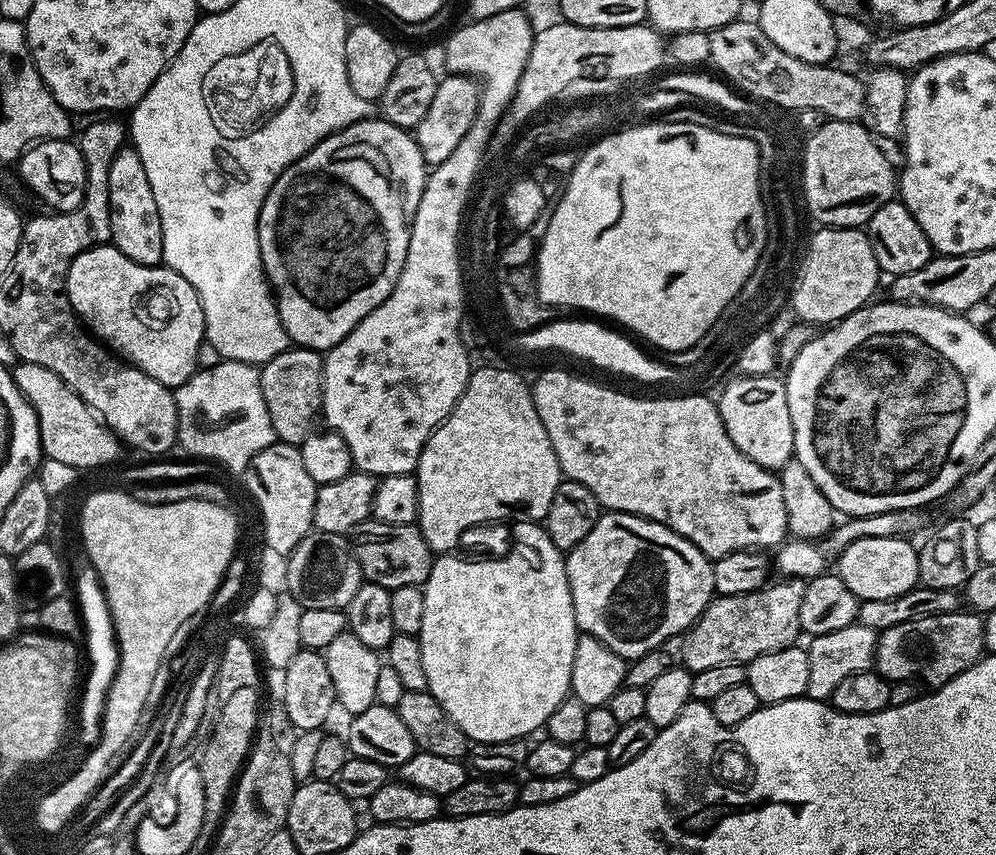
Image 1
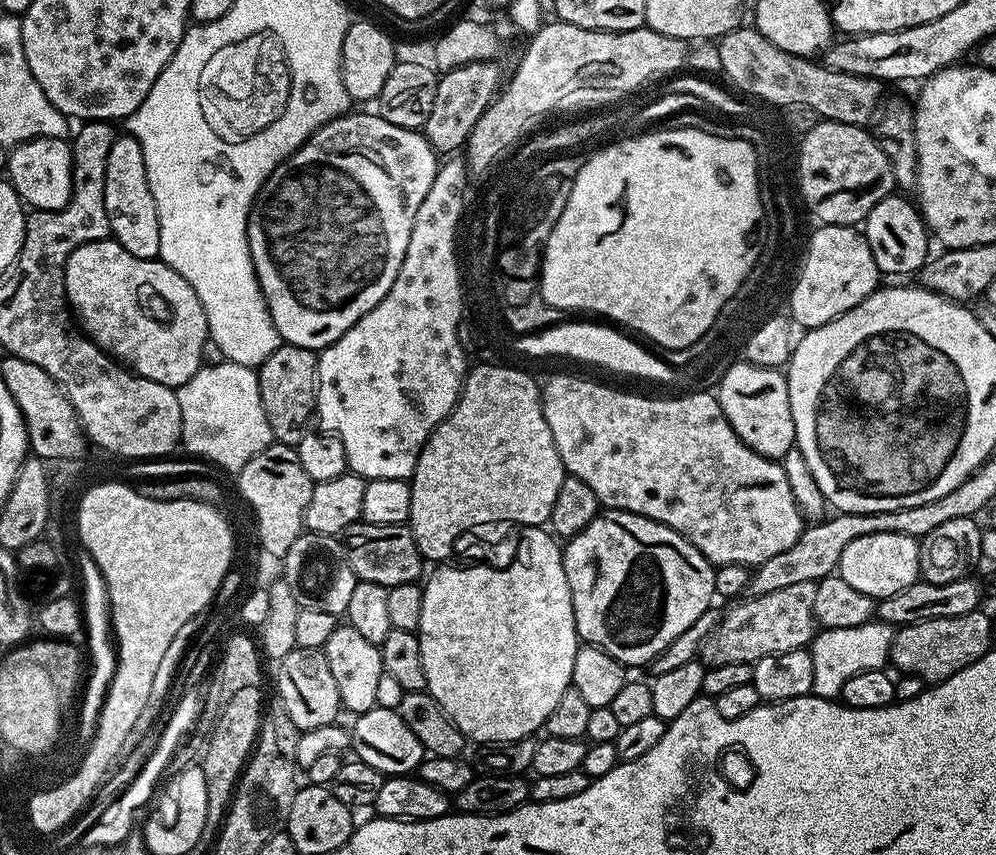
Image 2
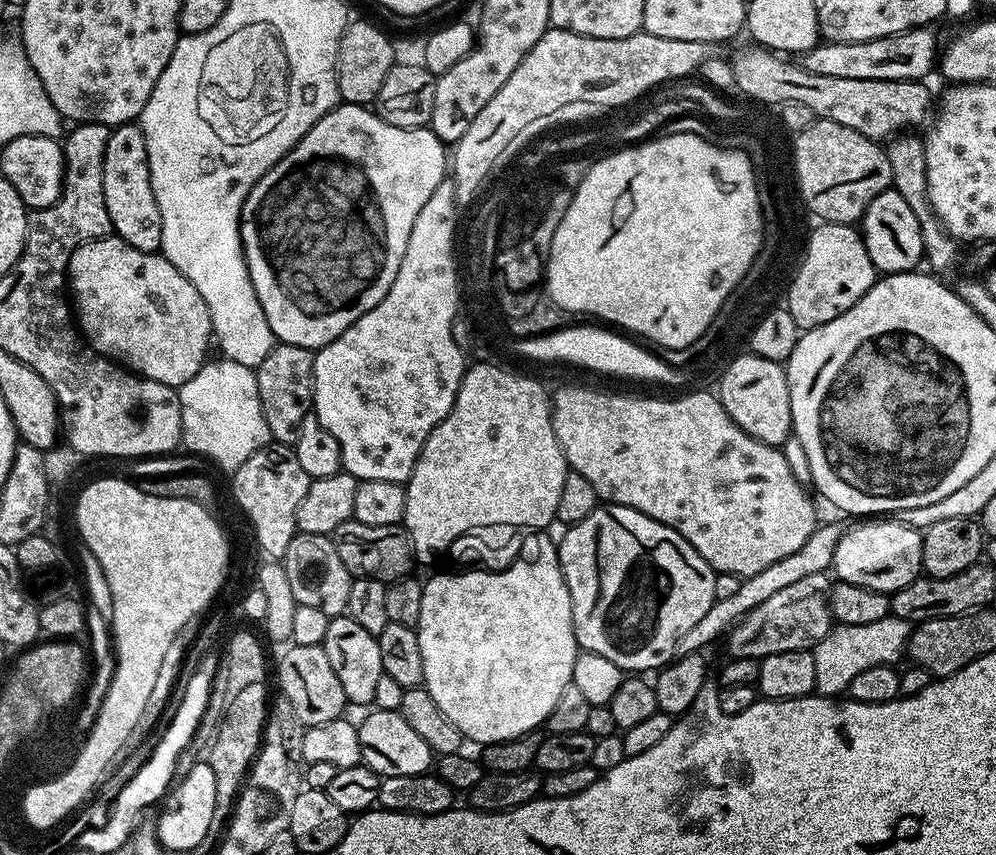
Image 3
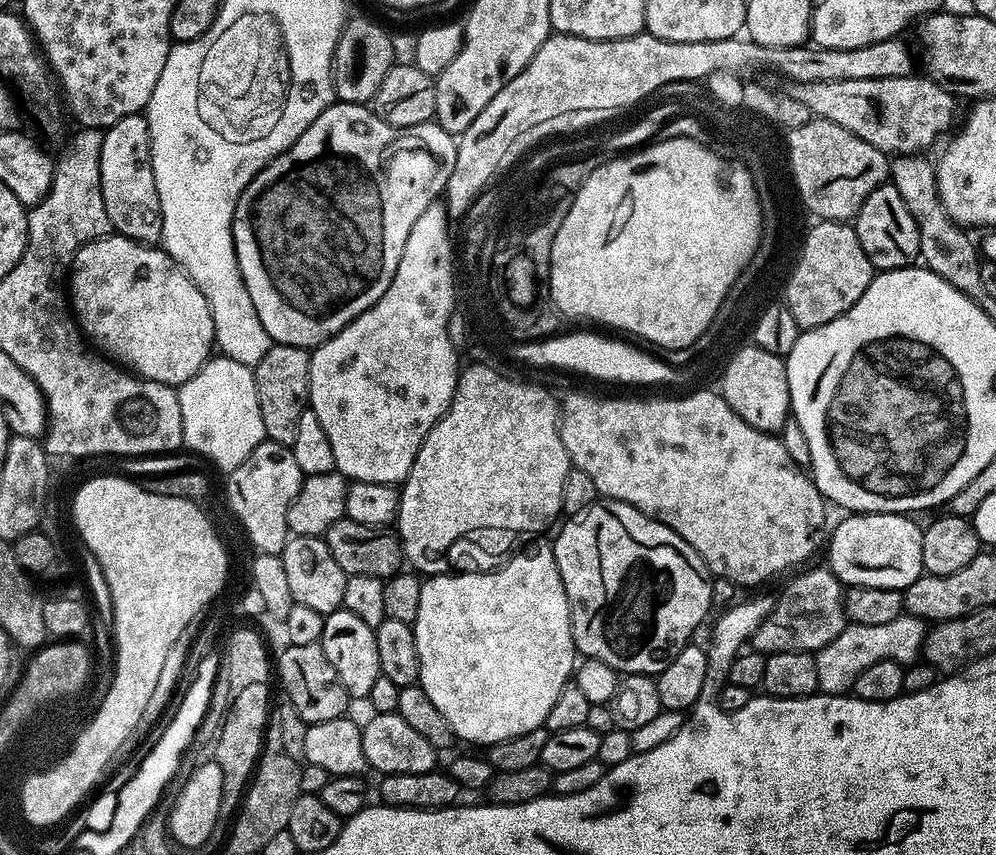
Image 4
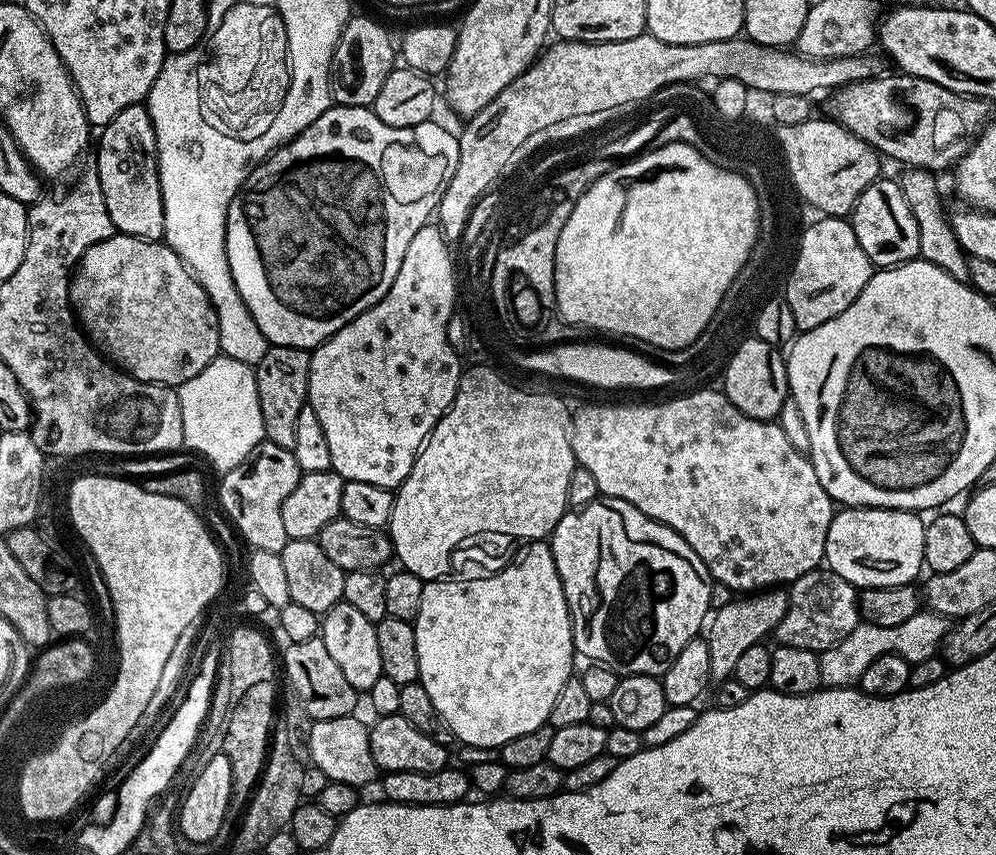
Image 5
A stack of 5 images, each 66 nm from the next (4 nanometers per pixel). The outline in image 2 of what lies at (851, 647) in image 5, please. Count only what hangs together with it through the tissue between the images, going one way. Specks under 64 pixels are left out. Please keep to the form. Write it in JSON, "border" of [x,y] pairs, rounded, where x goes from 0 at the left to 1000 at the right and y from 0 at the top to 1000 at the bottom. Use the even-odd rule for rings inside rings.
{"border":[[[887,727],[820,738],[813,754],[817,774],[817,802],[814,813],[828,816],[842,815],[849,798],[852,798],[857,789],[865,788],[866,785],[887,782],[896,766],[897,743],[897,731]]]}

